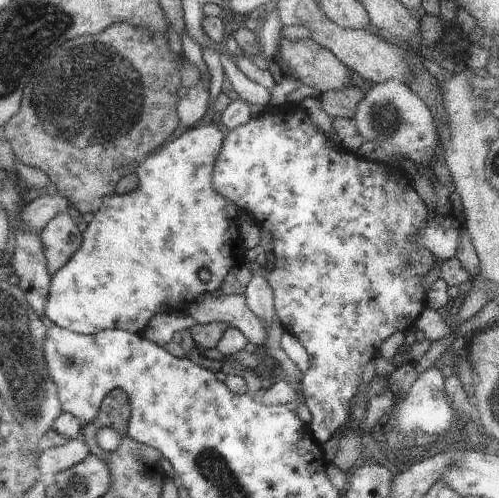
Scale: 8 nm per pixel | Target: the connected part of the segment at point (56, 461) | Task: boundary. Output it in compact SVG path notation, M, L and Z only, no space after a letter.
M72 440L65 446L43 451L39 459L42 475L61 474L86 461L93 451L86 441Z

